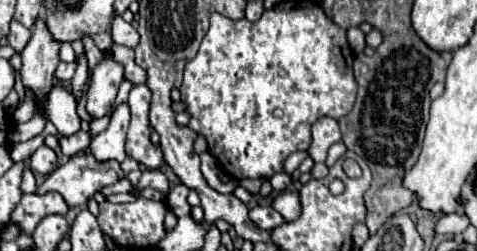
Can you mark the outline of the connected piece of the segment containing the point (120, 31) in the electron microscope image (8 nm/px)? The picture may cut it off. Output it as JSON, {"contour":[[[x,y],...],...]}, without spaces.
{"contour":[[[117,17],[117,19],[113,21],[111,35],[113,35],[113,41],[115,41],[115,43],[125,45],[125,47],[131,47],[131,49],[135,49],[137,43],[139,43],[139,33],[137,33],[129,23],[125,23],[121,17]]]}

